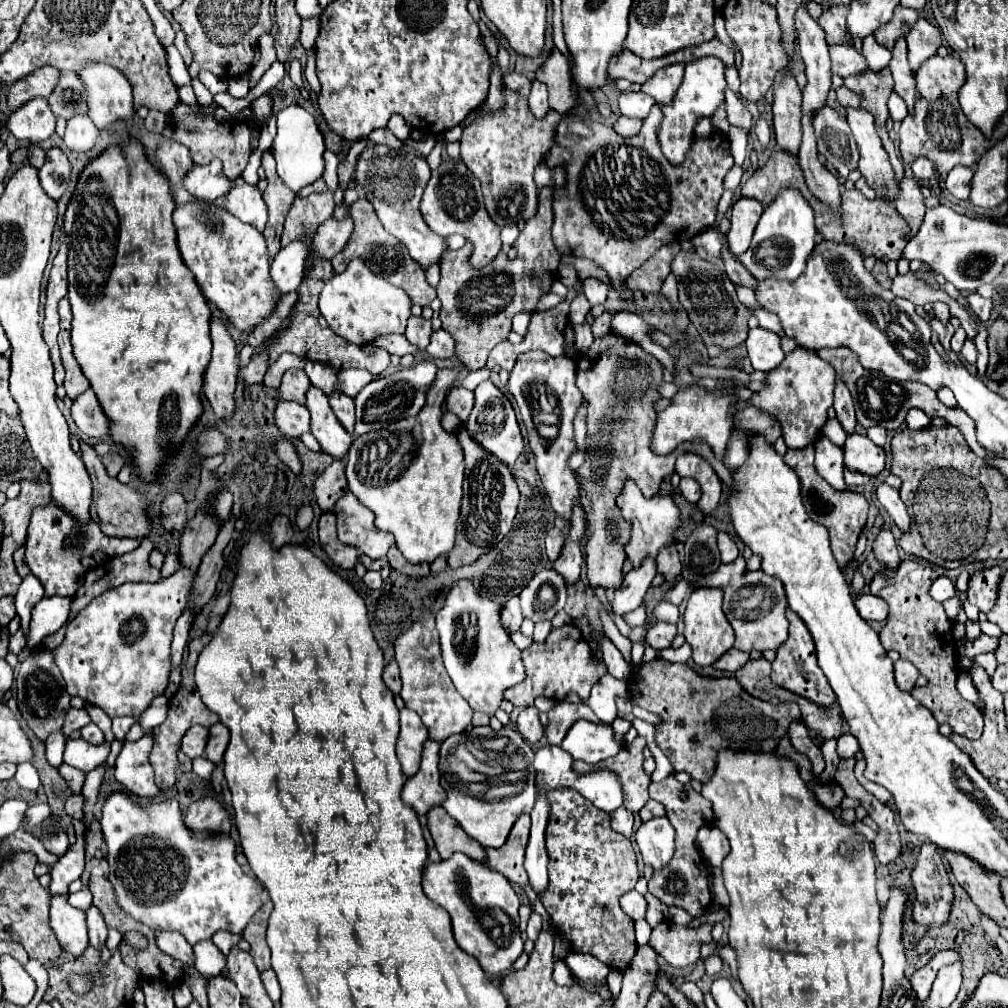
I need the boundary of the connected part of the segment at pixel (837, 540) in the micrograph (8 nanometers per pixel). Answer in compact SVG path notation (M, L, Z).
M810 446L810 450L788 450L784 456L784 462L798 474L806 512L810 514L810 518L814 518L816 522L820 522L828 528L832 552L838 560L838 566L844 570L854 560L856 542L858 542L862 530L866 528L866 518L868 518L866 498L862 494L848 492L848 490L844 490L844 492L832 490L832 486L826 480L822 480L814 468L814 448L812 446Z

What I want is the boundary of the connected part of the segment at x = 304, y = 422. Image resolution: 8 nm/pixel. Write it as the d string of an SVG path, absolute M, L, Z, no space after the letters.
M278 402L276 406L276 426L284 436L300 438L310 430L310 412L298 402Z

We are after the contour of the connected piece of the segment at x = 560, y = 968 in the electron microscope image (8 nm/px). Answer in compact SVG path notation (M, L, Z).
M558 960L556 966L554 966L554 980L562 986L570 986L570 984L576 984L572 978L570 978L570 970L566 970L566 964L564 960Z

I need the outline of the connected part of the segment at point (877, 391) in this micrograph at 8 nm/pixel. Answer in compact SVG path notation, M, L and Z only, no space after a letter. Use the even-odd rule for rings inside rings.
M828 348L824 350L826 356L842 356L842 370L848 370L852 372L852 398L854 398L854 404L856 404L856 418L858 422L864 426L864 428L870 428L870 426L882 426L886 430L900 430L902 424L904 424L904 418L906 418L906 412L914 406L918 406L920 410L924 410L930 418L936 418L936 416L942 416L946 420L950 420L950 424L954 424L956 428L962 430L964 438L968 440L968 444L972 446L972 450L976 452L976 446L978 446L978 438L976 438L976 424L974 420L970 420L964 410L950 410L948 406L944 406L936 392L930 390L928 386L920 384L920 382L896 382L896 380L890 380L890 378L882 378L882 374L870 374L868 370L864 370L858 360L854 358L854 354L850 354L850 350L842 350L842 348Z

